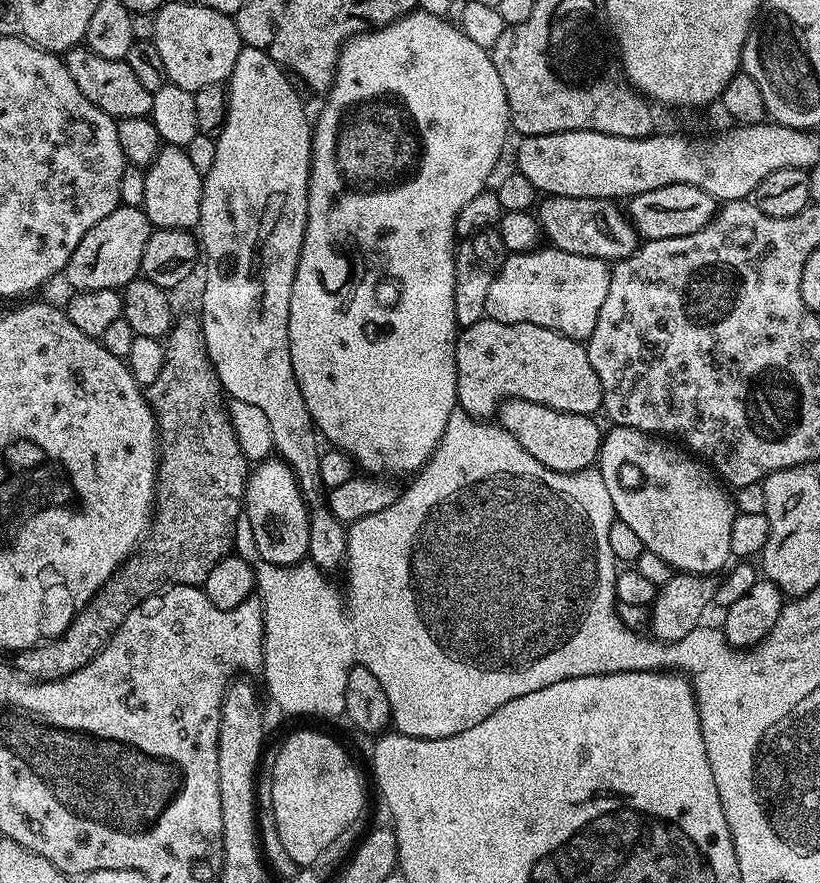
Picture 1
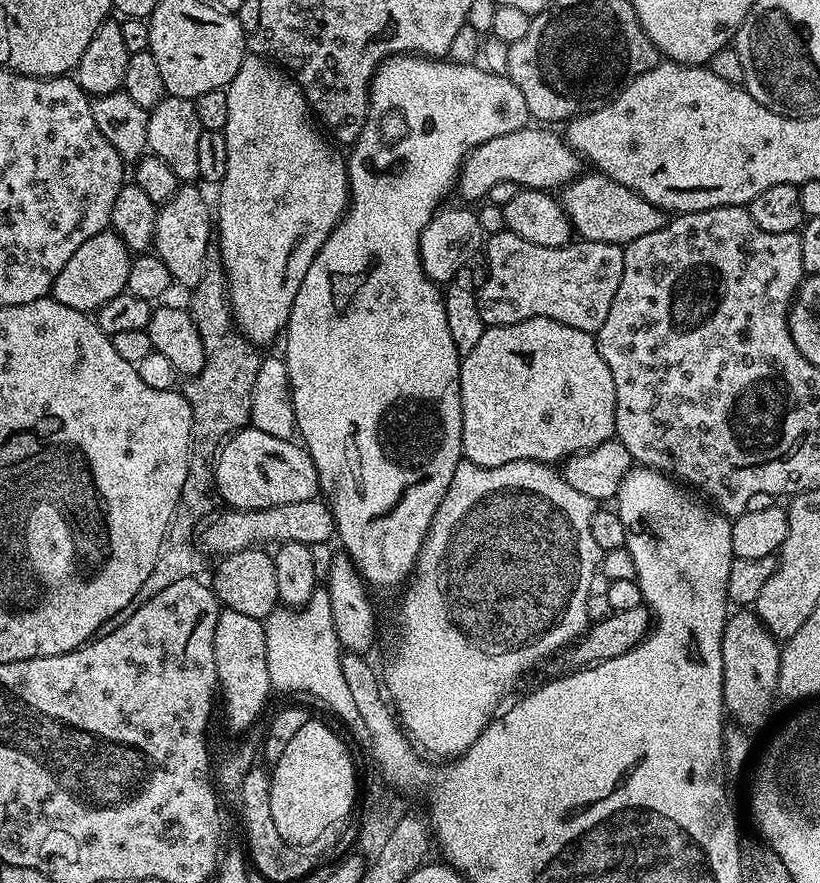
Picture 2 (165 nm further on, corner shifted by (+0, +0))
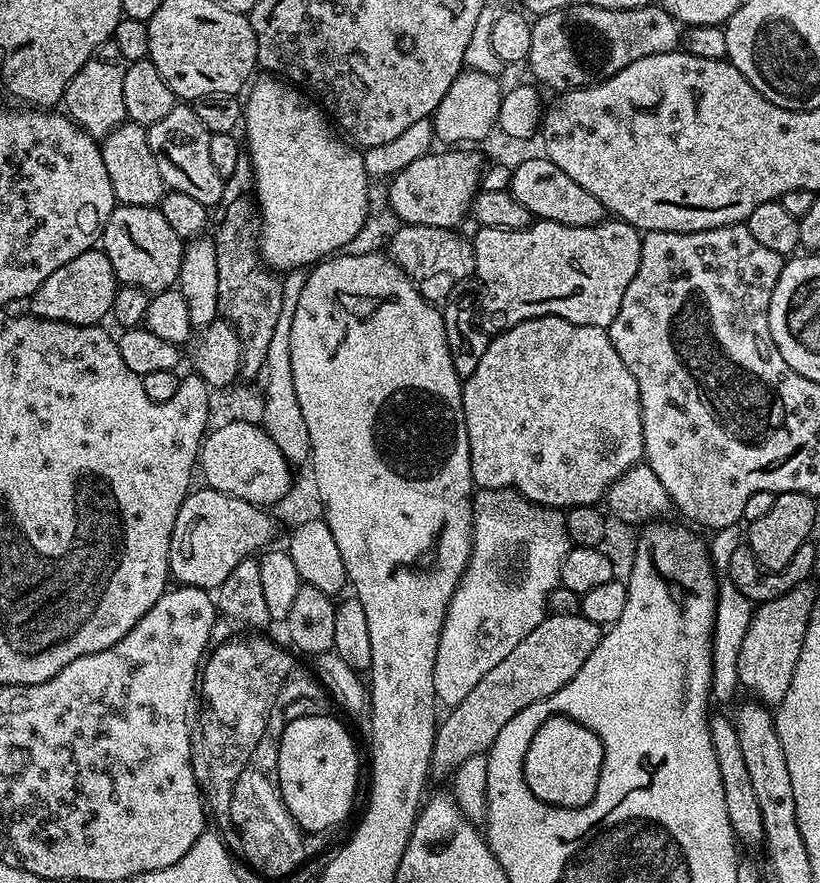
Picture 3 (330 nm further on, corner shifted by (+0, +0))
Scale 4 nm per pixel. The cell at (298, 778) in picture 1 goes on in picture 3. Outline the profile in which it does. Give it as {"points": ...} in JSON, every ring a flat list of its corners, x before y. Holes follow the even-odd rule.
{"points":[[335,715,307,716,285,723,278,750,277,778,281,798,299,828,308,834,324,834,327,828,340,824,352,812,356,800,356,779,360,776,360,760,352,736,334,718]]}

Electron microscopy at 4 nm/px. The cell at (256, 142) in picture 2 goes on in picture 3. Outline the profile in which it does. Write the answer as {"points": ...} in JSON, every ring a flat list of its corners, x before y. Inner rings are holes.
{"points":[[268,74,263,78,265,80,257,79,247,89,248,100,246,96,242,104,242,133,247,159,248,156,252,159,252,176,256,179,254,199,260,209,258,255,267,267,287,274,294,268,314,266,347,249,344,247,363,230,368,220,370,177,364,165,364,152,337,131,315,99,275,75]]}

